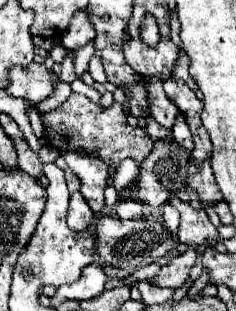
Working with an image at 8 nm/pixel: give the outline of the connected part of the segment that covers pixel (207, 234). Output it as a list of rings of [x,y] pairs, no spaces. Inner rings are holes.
[[[171,196],[169,200],[181,214],[181,224],[179,224],[179,240],[189,246],[203,246],[205,242],[215,244],[219,240],[217,228],[211,224],[207,212],[203,210],[193,210],[187,202],[183,202],[177,196]]]

